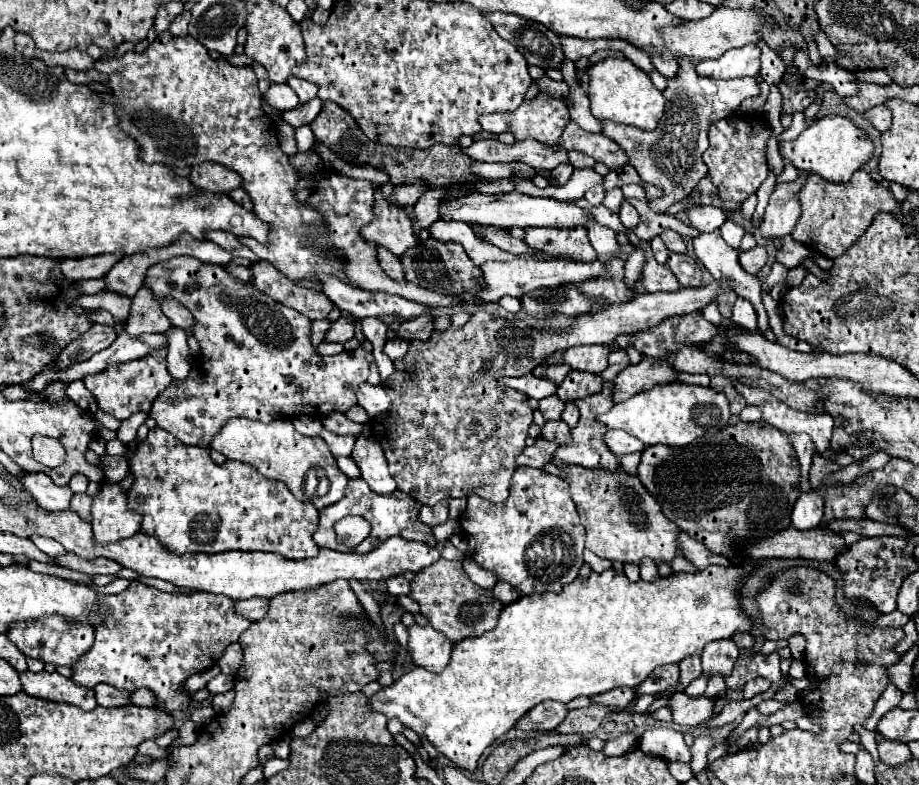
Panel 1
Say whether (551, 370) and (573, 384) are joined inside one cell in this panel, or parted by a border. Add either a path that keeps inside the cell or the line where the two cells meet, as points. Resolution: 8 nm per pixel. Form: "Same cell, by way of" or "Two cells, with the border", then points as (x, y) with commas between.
Two cells, with the border (557, 386), (566, 378), (566, 375), (568, 375), (568, 373), (570, 373), (571, 370)

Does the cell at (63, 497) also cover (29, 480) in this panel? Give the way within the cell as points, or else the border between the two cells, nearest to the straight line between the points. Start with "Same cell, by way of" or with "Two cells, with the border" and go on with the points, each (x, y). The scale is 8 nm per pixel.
Same cell, by way of (31, 483)

